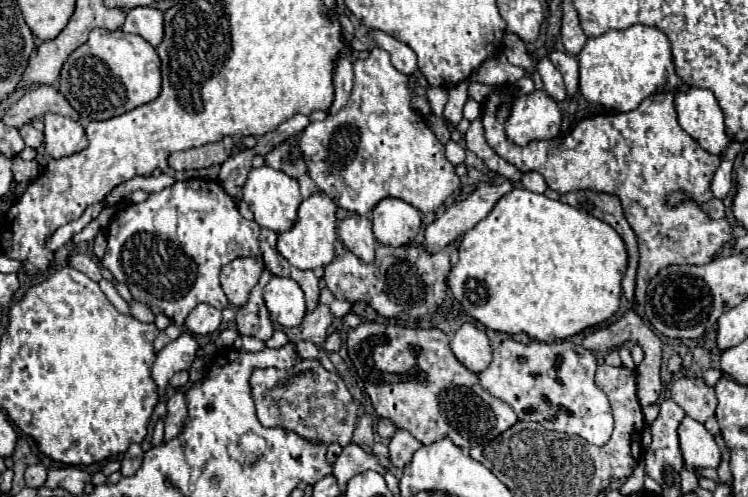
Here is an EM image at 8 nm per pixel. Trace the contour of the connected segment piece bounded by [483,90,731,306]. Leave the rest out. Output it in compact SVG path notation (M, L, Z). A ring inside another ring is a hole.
M501 90L497 94L491 94L483 102L483 126L489 146L507 162L515 164L521 172L539 172L547 186L559 194L591 188L607 194L615 194L621 200L623 212L627 222L631 224L637 242L639 242L639 268L637 268L637 286L635 286L635 300L643 306L645 302L645 288L649 280L663 268L671 264L707 264L713 260L715 252L729 240L731 226L727 220L711 220L703 210L701 204L711 200L711 180L715 176L715 170L719 168L721 158L717 154L705 152L677 122L675 108L673 108L673 96L669 92L651 94L645 98L639 108L625 112L625 114L601 114L589 120L583 120L575 126L571 134L565 138L553 138L543 142L529 142L525 148L515 146L507 142L507 136L503 134L503 122L507 118L507 110L511 108L511 90ZM671 192L685 192L685 202L679 202L671 206L667 202L667 196Z

